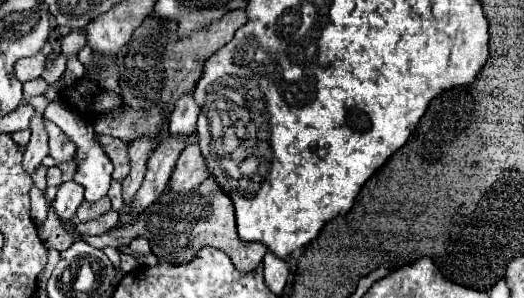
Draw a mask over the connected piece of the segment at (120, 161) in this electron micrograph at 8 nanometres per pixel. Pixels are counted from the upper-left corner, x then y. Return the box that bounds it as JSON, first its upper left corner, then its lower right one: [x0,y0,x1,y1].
[96,133,130,181]

